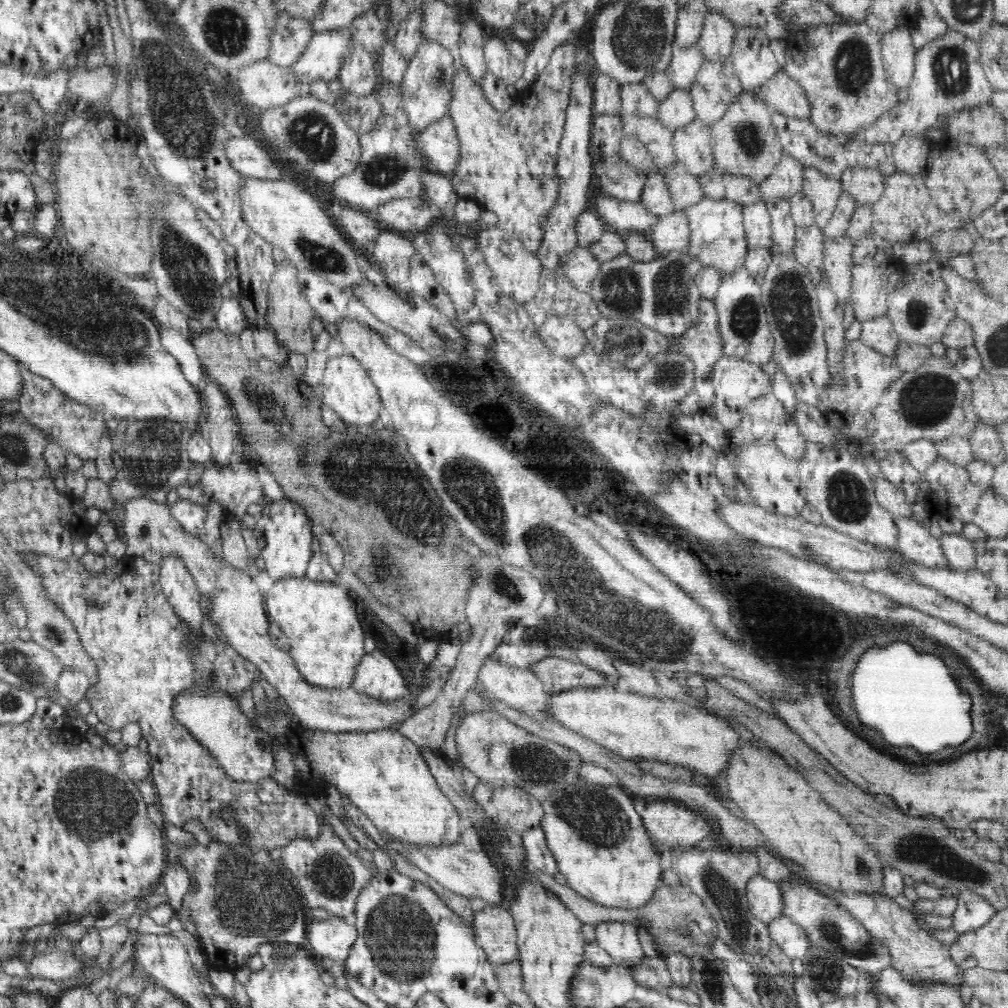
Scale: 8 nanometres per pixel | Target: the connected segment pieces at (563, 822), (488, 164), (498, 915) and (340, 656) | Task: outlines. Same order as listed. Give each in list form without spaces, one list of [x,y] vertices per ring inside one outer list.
[[[578,780],[574,785],[567,784],[564,788],[561,788],[558,792],[554,792],[552,796],[541,802],[543,811],[545,812],[541,820],[541,827],[545,834],[546,844],[549,846],[551,853],[554,855],[557,862],[557,869],[560,874],[566,877],[567,884],[585,896],[588,900],[601,904],[607,907],[620,907],[633,909],[634,907],[644,906],[651,900],[654,894],[654,889],[661,884],[662,869],[660,868],[660,853],[652,841],[652,837],[648,835],[646,826],[642,823],[642,817],[636,813],[635,807],[632,804],[631,794],[621,785],[615,786],[603,786],[598,784],[590,784],[585,780]]]
[[[575,34],[571,40],[555,48],[546,68],[534,82],[519,93],[515,103],[505,111],[498,111],[492,107],[481,84],[472,79],[470,71],[464,65],[458,62],[457,71],[453,76],[448,117],[453,122],[459,140],[460,160],[454,176],[450,179],[452,188],[460,199],[474,201],[483,209],[494,212],[498,218],[496,226],[506,231],[510,230],[513,237],[519,239],[524,247],[536,256],[541,248],[540,244],[544,242],[544,231],[541,226],[548,218],[548,212],[556,206],[560,190],[560,177],[556,175],[555,162],[565,125],[571,78],[576,74],[577,61],[586,61],[588,74],[591,77],[595,75],[592,57],[582,40]]]
[[[486,905],[481,911],[474,912],[471,928],[476,943],[484,949],[491,963],[499,965],[519,958],[516,925],[509,910],[501,906]]]
[[[288,576],[286,578],[280,578],[278,581],[274,581],[273,587],[264,595],[265,597],[265,609],[267,610],[267,615],[270,621],[276,622],[276,624],[284,631],[284,634],[288,637],[290,643],[289,656],[292,661],[296,663],[302,679],[308,683],[308,685],[314,687],[320,687],[322,689],[348,689],[354,683],[357,667],[360,665],[362,658],[366,655],[364,651],[364,630],[362,629],[362,624],[356,615],[356,610],[352,606],[350,601],[350,596],[348,595],[348,590],[338,583],[332,582],[314,582],[310,580],[307,576],[302,576],[302,578],[296,578],[295,576]]]

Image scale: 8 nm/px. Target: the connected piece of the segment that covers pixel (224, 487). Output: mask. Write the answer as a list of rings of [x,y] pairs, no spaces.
[[[250,463],[240,464],[240,475],[236,474],[231,466],[206,466],[199,484],[204,494],[207,494],[211,501],[223,506],[236,521],[242,520],[248,506],[254,502],[258,503],[263,494],[260,478]]]

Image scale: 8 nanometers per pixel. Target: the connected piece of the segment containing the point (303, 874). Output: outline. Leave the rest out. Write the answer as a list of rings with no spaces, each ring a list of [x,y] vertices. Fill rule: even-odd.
[[[320,816],[321,831],[314,840],[294,839],[286,846],[280,847],[279,864],[291,872],[293,880],[306,900],[308,908],[325,908],[330,915],[342,918],[352,916],[356,912],[356,898],[360,896],[364,886],[374,878],[369,871],[336,835],[332,824]]]

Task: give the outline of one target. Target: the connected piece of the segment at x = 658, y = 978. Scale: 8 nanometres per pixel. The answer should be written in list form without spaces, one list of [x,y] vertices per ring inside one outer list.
[[[644,956],[643,964],[630,970],[632,978],[642,986],[652,988],[666,994],[668,988],[672,988],[672,976],[661,956]]]

